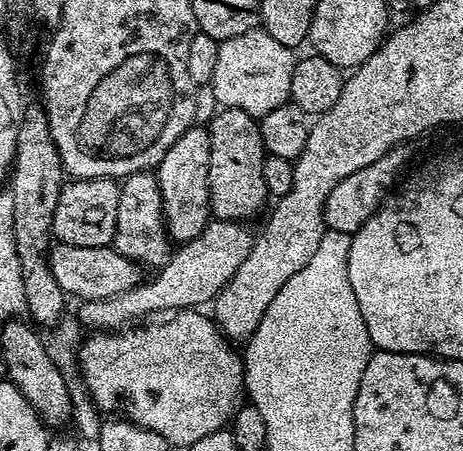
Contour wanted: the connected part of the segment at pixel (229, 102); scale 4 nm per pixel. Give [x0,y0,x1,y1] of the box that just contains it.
[209,28,296,120]

